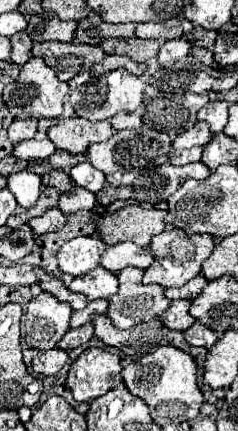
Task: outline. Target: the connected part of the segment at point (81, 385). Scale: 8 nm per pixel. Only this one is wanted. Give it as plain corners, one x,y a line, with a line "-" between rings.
85,349
69,369
67,385
77,403
89,403
123,383
119,355
105,349

